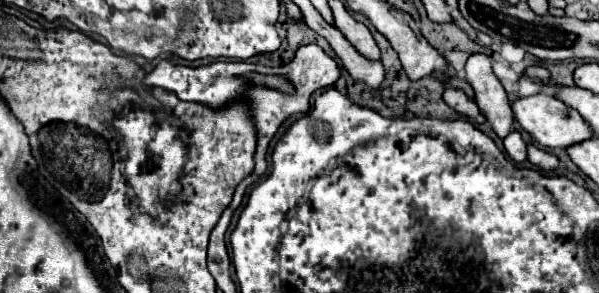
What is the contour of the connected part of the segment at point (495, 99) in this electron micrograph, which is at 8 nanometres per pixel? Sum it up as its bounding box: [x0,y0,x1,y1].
[466,52,512,138]

